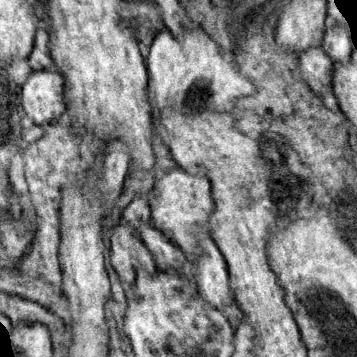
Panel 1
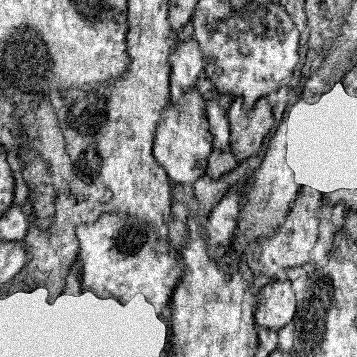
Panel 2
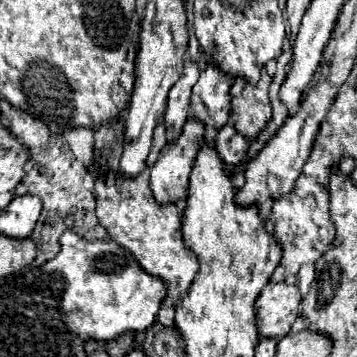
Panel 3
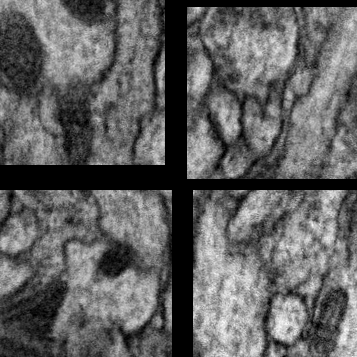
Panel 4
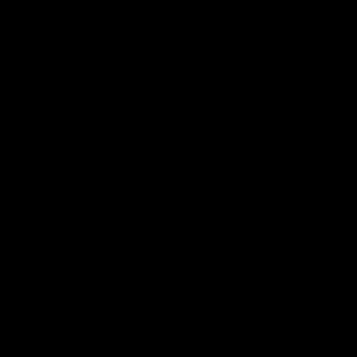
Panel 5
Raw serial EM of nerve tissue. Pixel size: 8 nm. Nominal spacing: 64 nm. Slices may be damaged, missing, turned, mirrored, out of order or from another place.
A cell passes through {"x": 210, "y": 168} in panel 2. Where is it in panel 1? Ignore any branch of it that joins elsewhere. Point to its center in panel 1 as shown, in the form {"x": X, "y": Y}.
{"x": 136, "y": 213}

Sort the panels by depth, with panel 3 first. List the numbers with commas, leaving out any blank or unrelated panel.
3, 4, 1, 2

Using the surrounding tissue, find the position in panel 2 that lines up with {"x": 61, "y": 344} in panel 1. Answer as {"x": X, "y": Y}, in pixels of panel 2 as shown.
{"x": 356, "y": 75}

